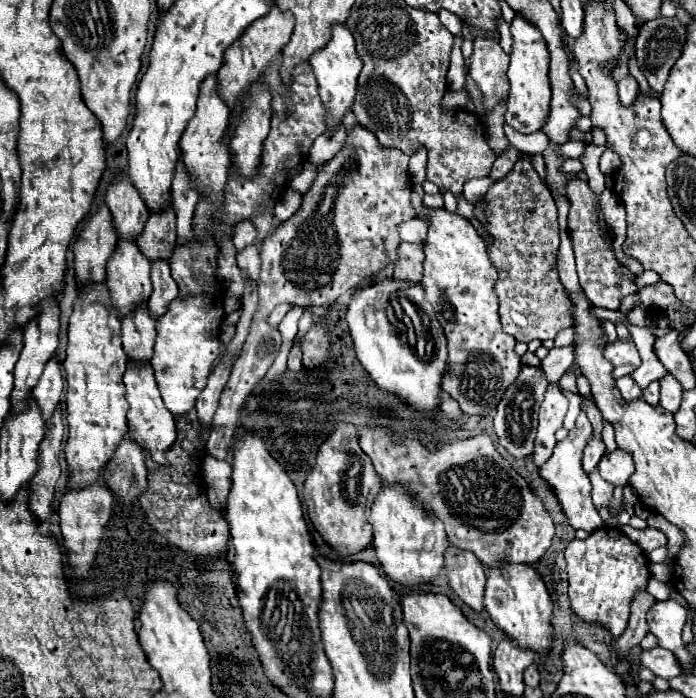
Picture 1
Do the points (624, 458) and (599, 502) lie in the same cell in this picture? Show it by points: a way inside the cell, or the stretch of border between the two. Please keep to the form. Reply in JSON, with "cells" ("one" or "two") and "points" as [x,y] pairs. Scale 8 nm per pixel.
{"cells":"two","points":[[597,470],[600,473],[600,476],[602,476],[602,478],[606,480],[606,482],[609,482],[612,486],[615,487]]}

